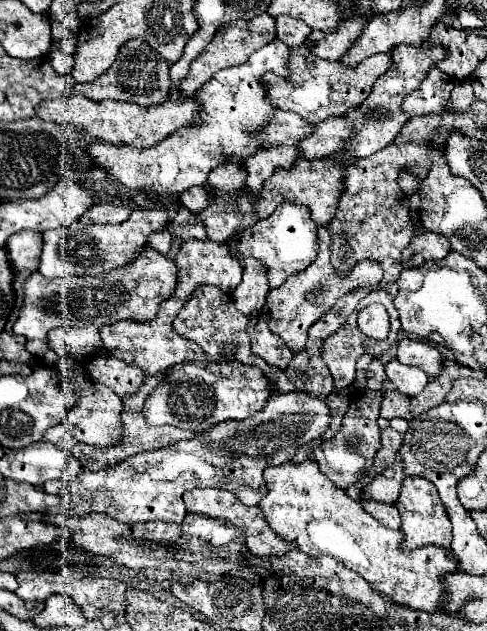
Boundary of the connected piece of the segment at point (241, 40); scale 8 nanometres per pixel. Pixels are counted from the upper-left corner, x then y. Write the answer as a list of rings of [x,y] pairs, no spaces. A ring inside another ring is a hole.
[[[254,17],[250,21],[238,20],[234,23],[224,25],[216,31],[214,39],[210,41],[210,45],[192,61],[190,65],[190,73],[186,75],[186,79],[180,85],[180,91],[184,97],[194,97],[194,93],[220,69],[226,67],[234,67],[234,65],[242,65],[246,63],[246,59],[260,47],[264,47],[266,43],[270,43],[276,37],[276,29],[274,29],[274,19],[268,17]]]

